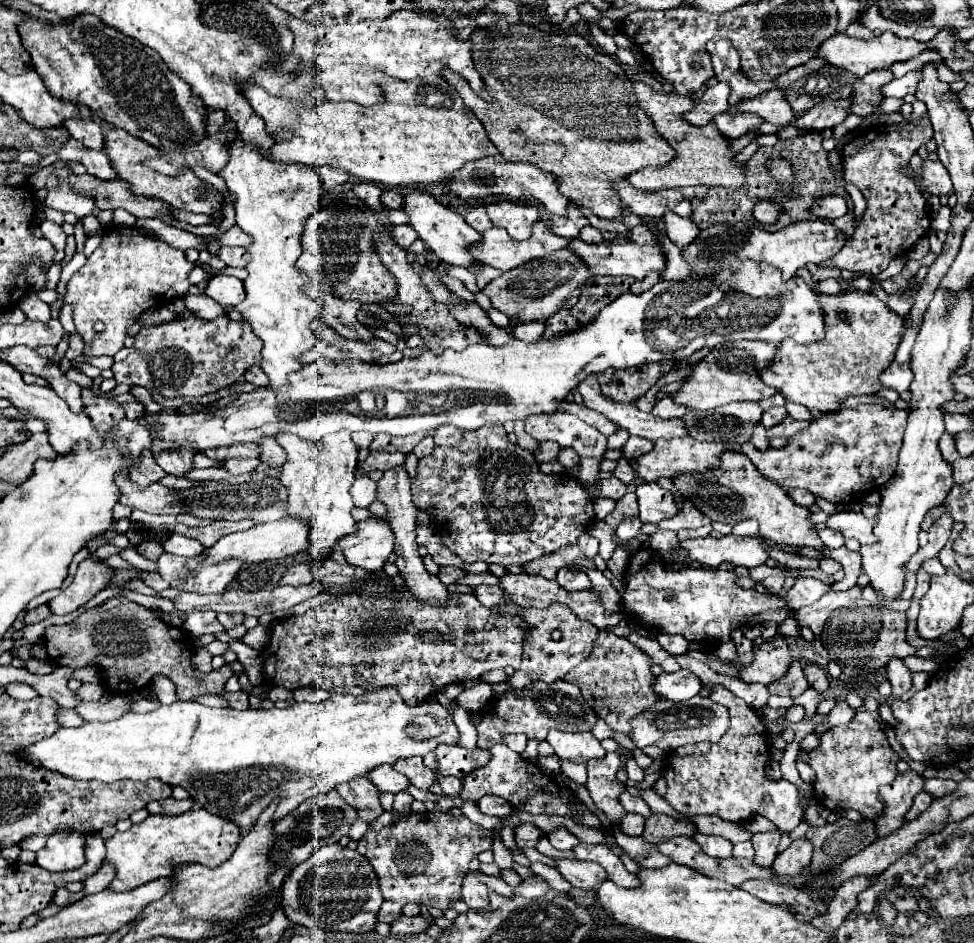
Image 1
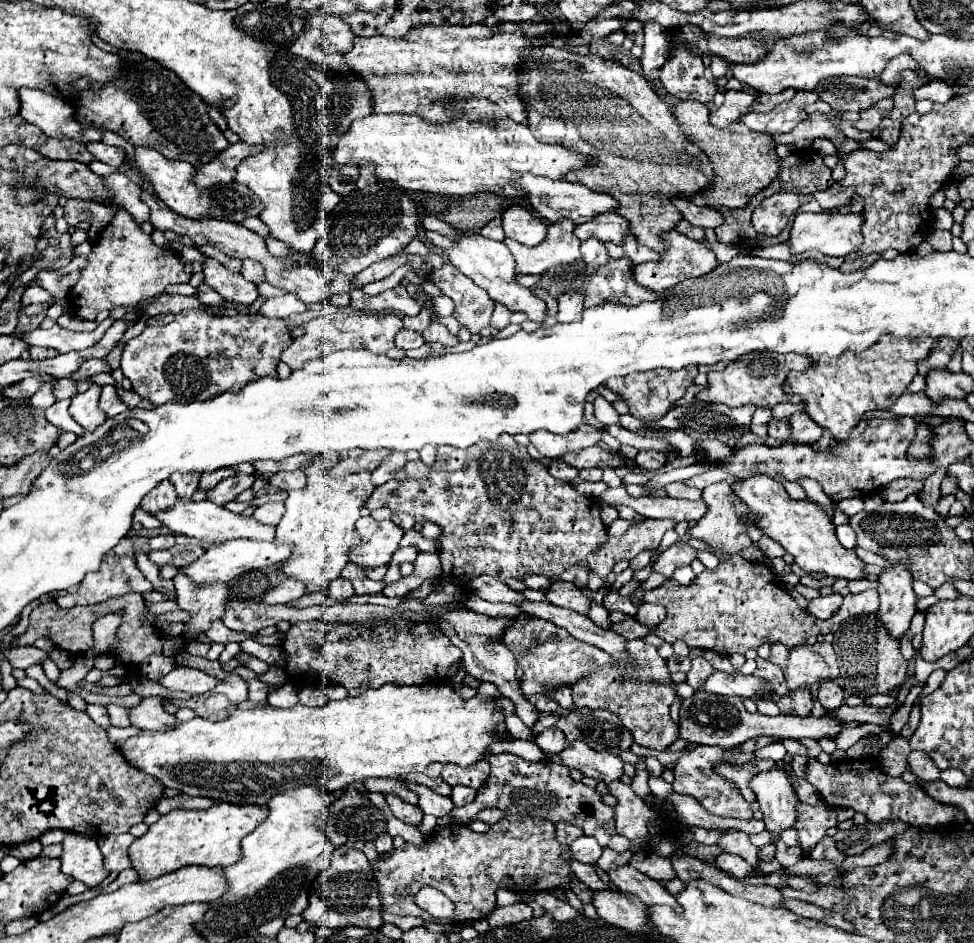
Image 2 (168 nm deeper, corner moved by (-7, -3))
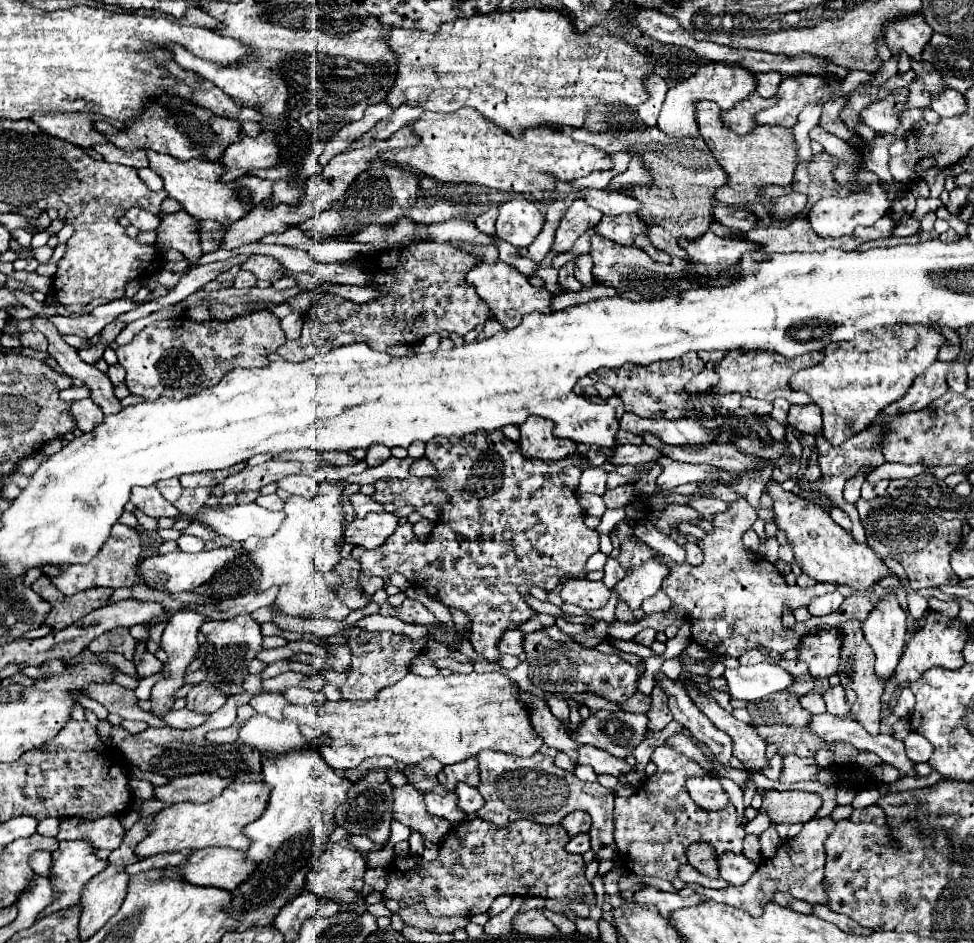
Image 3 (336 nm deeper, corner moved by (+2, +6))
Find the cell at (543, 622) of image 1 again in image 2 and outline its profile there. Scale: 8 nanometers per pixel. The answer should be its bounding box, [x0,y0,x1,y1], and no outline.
[549,686,573,708]

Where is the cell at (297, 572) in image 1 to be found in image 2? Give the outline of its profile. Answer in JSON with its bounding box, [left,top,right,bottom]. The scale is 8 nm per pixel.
[263,578,307,604]

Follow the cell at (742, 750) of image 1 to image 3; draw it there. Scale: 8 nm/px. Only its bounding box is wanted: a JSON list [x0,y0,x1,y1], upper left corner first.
[688,777,728,811]

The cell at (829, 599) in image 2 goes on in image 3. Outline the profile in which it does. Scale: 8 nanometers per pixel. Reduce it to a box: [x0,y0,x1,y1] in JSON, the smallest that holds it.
[808,593,844,617]

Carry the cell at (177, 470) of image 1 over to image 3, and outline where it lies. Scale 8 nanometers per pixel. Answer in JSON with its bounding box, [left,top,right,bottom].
[156,479,182,503]

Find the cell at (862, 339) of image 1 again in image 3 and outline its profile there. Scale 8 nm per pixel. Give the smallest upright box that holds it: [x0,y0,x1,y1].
[792,323,946,445]

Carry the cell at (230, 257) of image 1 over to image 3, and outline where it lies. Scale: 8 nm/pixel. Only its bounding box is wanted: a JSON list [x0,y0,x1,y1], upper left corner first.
[242,255,284,281]

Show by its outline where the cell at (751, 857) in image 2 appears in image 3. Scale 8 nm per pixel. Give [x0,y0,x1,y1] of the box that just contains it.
[614,745,744,881]

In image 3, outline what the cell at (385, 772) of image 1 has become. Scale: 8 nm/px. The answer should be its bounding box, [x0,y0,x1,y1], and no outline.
[424,793,468,825]

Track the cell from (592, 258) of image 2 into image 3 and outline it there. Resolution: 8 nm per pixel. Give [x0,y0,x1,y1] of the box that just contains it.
[574,255,596,287]

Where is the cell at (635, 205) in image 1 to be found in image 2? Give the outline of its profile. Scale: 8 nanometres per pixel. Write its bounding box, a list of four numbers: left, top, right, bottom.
[673,198,723,228]

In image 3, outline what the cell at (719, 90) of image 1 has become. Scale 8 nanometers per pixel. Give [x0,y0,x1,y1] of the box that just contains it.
[722,93,774,135]

